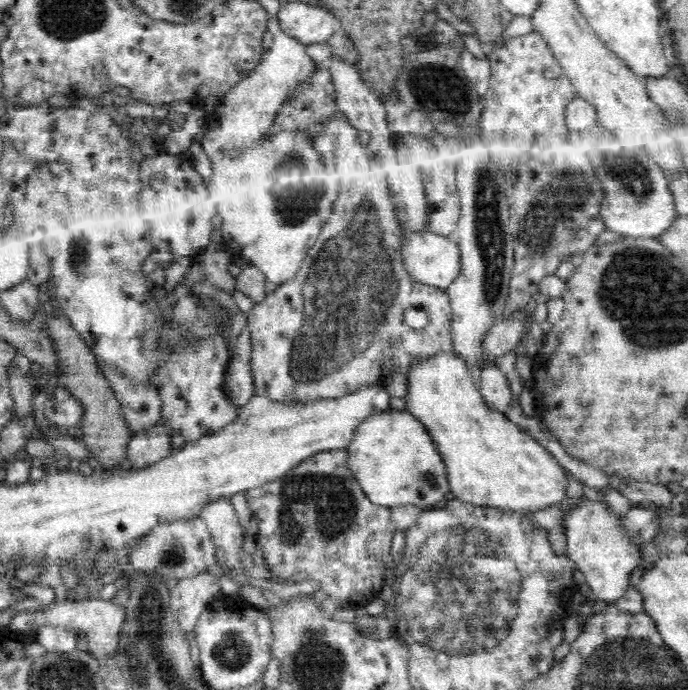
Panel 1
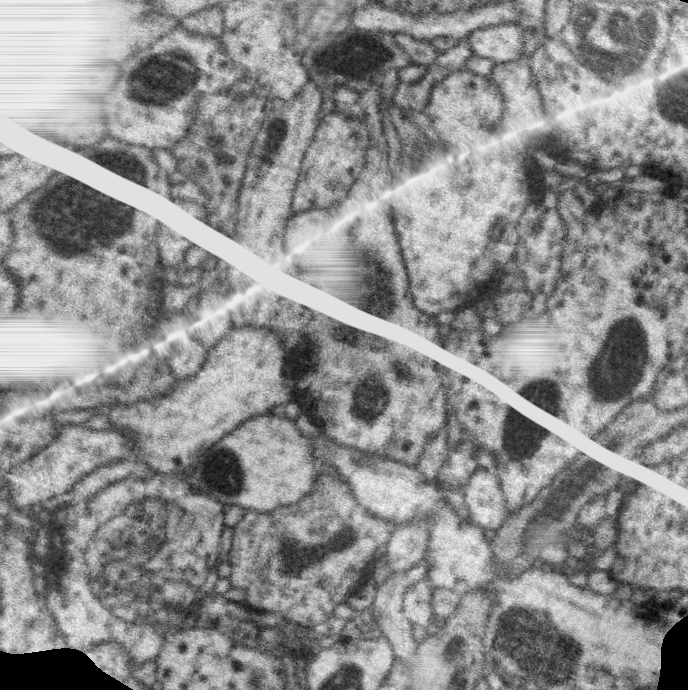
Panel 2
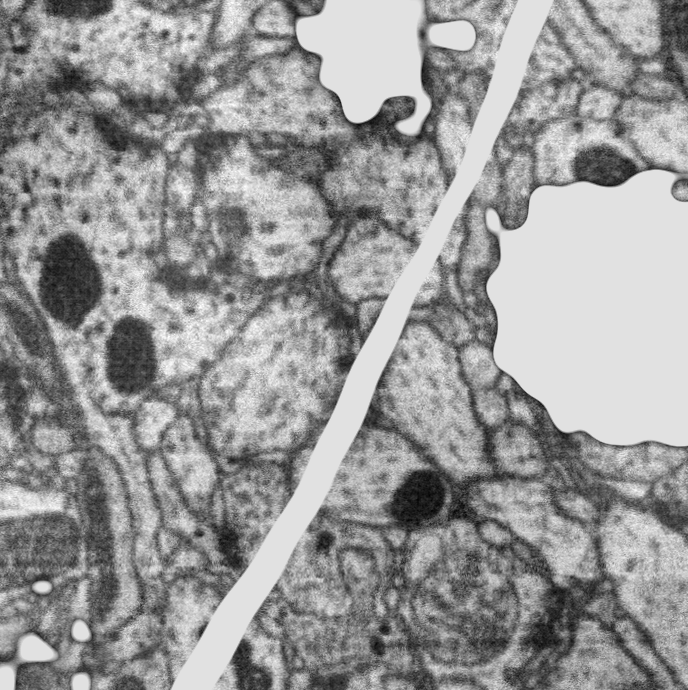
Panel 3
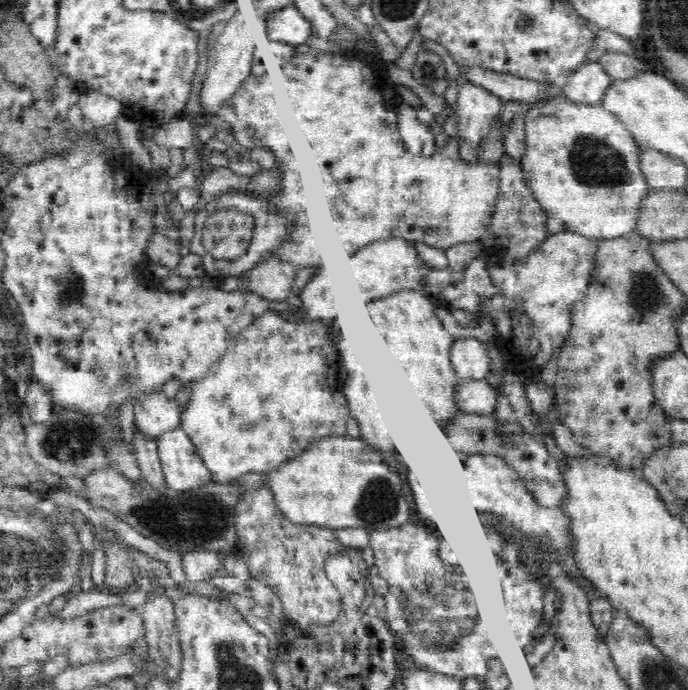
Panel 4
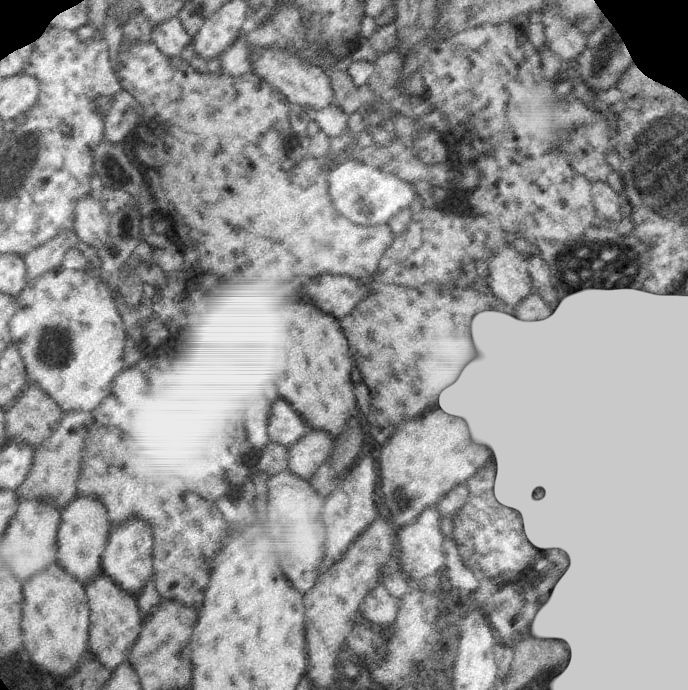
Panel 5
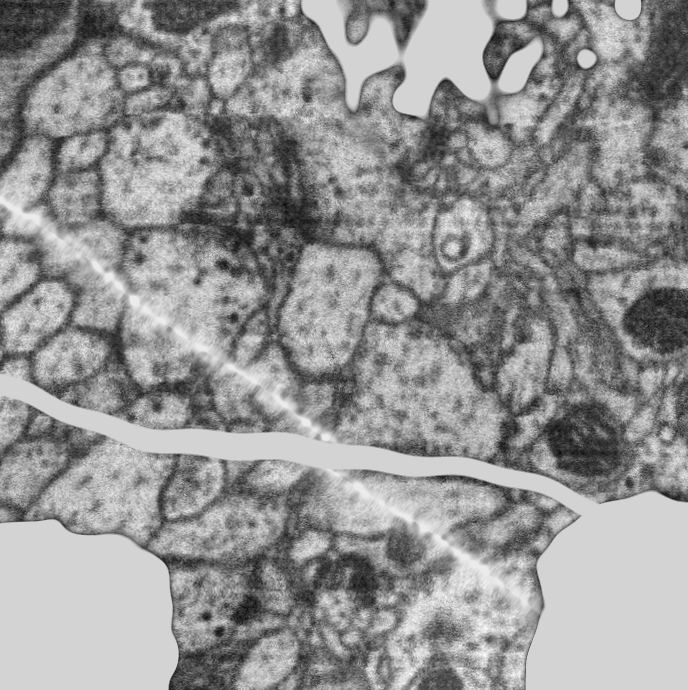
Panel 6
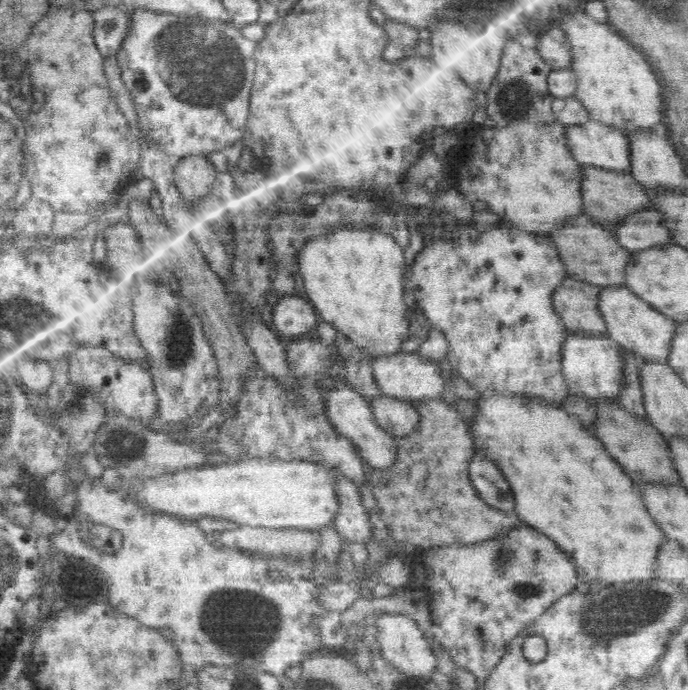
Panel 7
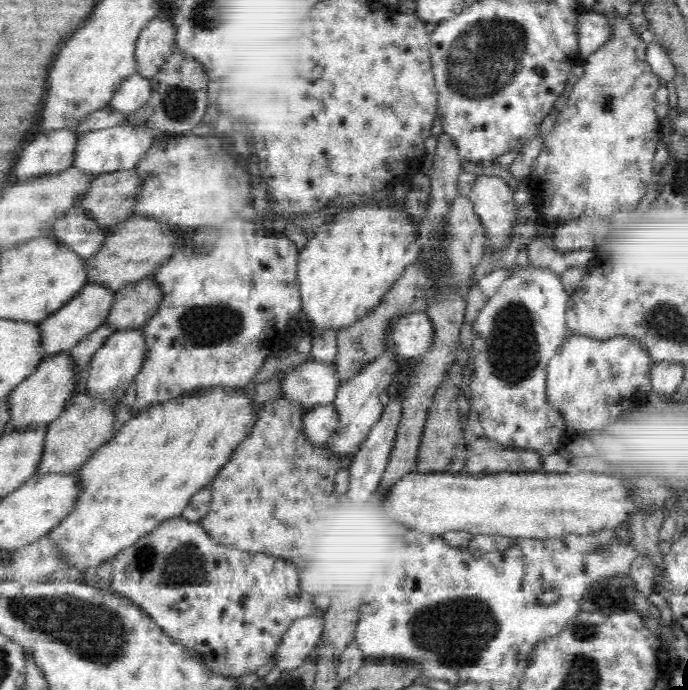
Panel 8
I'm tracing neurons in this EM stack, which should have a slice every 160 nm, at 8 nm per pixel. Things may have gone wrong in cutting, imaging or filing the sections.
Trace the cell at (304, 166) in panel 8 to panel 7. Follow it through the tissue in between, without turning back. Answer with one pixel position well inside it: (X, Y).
(326, 107)

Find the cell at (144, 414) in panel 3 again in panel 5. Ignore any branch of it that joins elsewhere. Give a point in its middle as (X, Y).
(509, 280)

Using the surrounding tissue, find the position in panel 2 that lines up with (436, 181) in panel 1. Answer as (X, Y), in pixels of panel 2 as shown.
(326, 152)

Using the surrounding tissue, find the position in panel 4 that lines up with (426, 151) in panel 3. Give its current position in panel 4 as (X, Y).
(444, 153)

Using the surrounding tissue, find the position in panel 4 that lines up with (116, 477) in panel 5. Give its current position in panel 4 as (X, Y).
(624, 304)

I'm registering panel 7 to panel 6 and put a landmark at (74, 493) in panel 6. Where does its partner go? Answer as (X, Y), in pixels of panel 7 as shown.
(610, 483)

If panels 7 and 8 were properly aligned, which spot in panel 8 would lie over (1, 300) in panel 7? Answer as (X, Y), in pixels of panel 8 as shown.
(681, 296)

